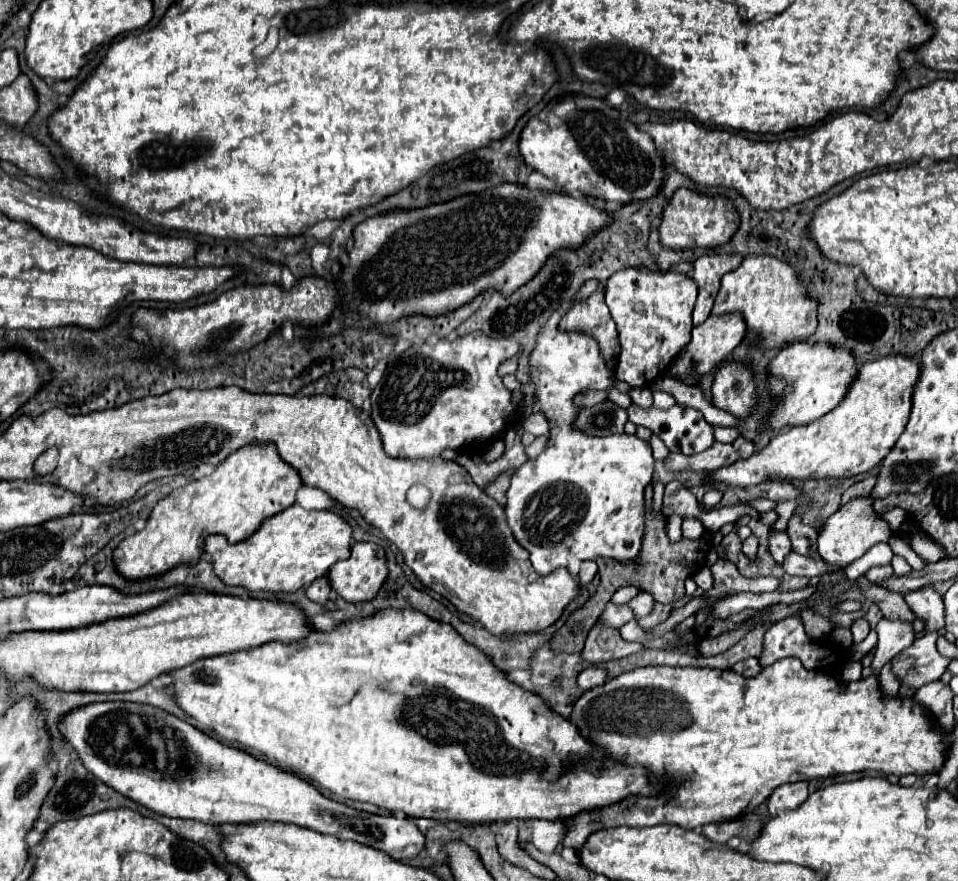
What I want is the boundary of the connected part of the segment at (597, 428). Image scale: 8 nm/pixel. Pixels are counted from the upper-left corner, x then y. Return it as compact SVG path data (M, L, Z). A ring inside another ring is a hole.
M604 400L592 408L580 408L572 426L590 436L610 436L624 432L626 422L626 410L612 404L610 400Z

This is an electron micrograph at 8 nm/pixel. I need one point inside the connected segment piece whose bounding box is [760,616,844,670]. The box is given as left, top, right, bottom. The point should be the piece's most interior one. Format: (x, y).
(787, 638)

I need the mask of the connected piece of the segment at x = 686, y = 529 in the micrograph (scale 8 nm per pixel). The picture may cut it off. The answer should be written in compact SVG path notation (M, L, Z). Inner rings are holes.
M685 518L682 523L683 537L697 540L705 531L700 520L696 518Z

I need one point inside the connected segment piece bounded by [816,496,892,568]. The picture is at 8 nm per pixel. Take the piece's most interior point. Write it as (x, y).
(847, 534)

